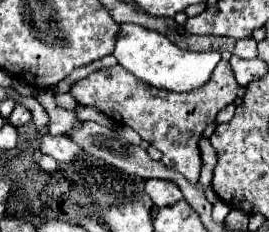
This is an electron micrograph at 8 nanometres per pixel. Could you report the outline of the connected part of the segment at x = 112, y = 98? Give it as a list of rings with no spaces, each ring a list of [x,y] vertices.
[[[221,61],[215,67],[209,83],[205,83],[205,87],[199,87],[197,91],[189,91],[181,95],[149,87],[147,83],[139,81],[135,75],[125,71],[121,65],[89,73],[85,79],[79,79],[69,89],[69,93],[83,105],[99,107],[99,111],[103,111],[115,123],[133,127],[141,135],[141,139],[149,141],[149,145],[157,147],[163,153],[161,163],[181,173],[185,179],[189,179],[189,183],[199,185],[201,133],[207,125],[215,121],[217,113],[223,107],[233,103],[233,99],[237,97],[237,89],[239,89],[239,83],[235,81],[229,63]]]

